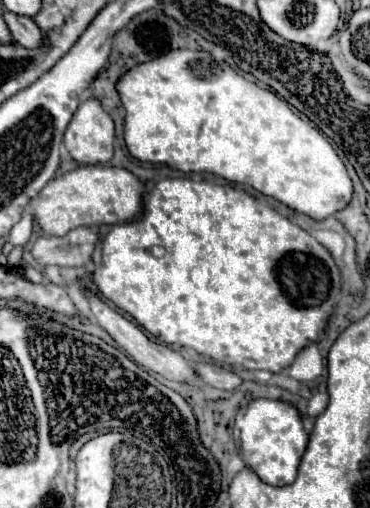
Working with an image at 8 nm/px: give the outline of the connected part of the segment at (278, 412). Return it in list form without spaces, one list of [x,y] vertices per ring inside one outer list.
[[[269,398],[249,402],[239,430],[239,446],[245,464],[251,466],[263,482],[273,486],[281,486],[281,482],[283,486],[291,484],[297,476],[297,466],[307,448],[307,440],[309,434],[303,426],[299,410],[293,404]]]

